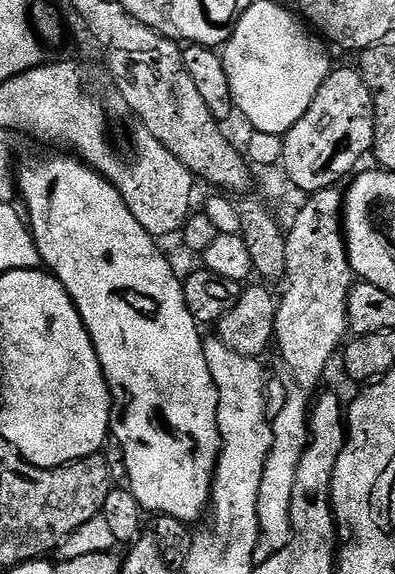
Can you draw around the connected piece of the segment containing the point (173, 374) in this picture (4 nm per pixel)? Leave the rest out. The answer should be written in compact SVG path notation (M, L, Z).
M72 154L64 155L68 156L48 156L45 158L45 160L32 160L29 162L28 168L22 169L21 172L19 169L18 192L21 197L22 195L24 195L25 205L23 204L23 207L26 209L26 219L28 222L28 227L32 230L32 237L34 238L34 242L36 243L36 249L38 249L38 251L40 252L40 259L42 261L43 267L47 269L47 271L51 272L58 282L62 282L62 286L70 294L70 298L74 302L74 306L78 310L78 314L82 318L82 322L86 326L86 330L90 334L94 350L98 354L98 362L102 366L104 377L106 378L106 382L108 383L108 388L112 392L112 427L110 429L110 432L114 437L115 443L120 447L122 454L124 455L124 462L126 464L126 470L128 471L128 476L126 479L127 487L131 488L132 493L134 494L134 498L138 498L138 502L143 506L145 513L159 514L162 516L173 516L174 518L178 518L179 520L185 522L193 522L192 520L198 519L199 516L203 514L203 512L205 515L206 509L209 507L210 493L212 491L212 477L216 474L216 459L220 456L220 427L218 426L218 389L216 389L216 387L214 386L214 378L210 374L210 366L206 366L204 340L202 339L202 335L200 336L200 332L202 332L201 325L197 324L196 319L193 318L193 316L190 314L190 310L186 306L184 286L181 277L179 275L176 277L176 272L174 269L172 269L171 262L168 261L166 257L164 257L163 250L156 248L156 244L158 244L157 237L151 236L150 233L148 233L148 231L146 231L142 226L142 222L138 222L138 218L134 218L134 214L130 214L130 206L126 206L126 202L122 198L120 191L117 190L117 188L115 188L110 181L108 181L107 176L101 176L100 173L95 172L95 170L92 168L89 168L83 160L77 158Z

